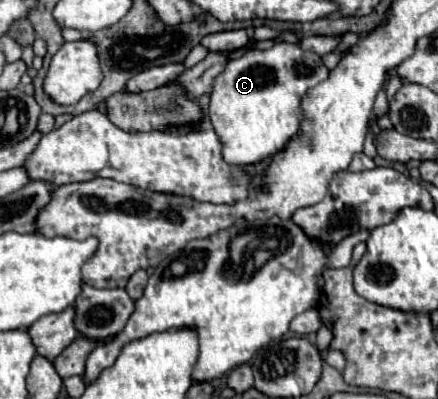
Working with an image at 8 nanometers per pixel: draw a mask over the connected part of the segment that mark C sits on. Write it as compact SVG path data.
M279 42L269 50L251 50L239 60L231 60L211 86L209 120L223 144L223 160L227 164L255 164L265 156L279 152L301 124L299 104L305 92L329 76L327 66L315 52L305 52L297 44Z

